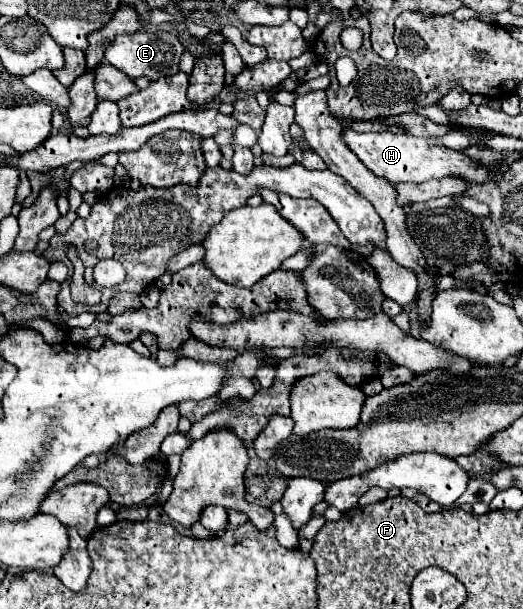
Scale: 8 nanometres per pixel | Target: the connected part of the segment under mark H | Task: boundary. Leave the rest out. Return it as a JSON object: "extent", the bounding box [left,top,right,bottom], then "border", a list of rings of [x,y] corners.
{"extent":[343,127,493,183],"border":[[[343,127],[343,141],[345,145],[359,157],[359,161],[373,171],[379,177],[385,177],[391,183],[411,181],[411,183],[423,183],[429,179],[443,179],[447,175],[459,175],[467,179],[469,183],[485,183],[493,177],[491,171],[481,167],[477,161],[469,159],[467,155],[447,149],[437,143],[427,143],[421,137],[413,137],[407,133],[389,133],[389,131],[369,131],[369,133],[357,133],[351,127]]]}

